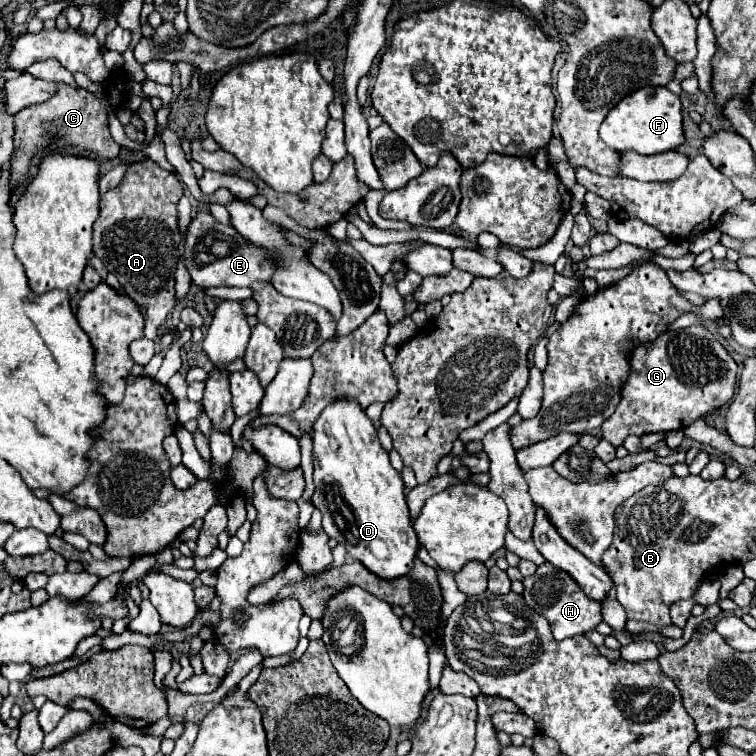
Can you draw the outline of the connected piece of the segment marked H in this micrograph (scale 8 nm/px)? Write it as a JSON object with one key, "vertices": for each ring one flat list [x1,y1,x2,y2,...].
{"vertices":[[544,562,542,566,538,566,538,570,532,576,524,578,522,582,524,582,522,596,524,596,526,604,550,622,552,634,558,642,568,636,586,634,588,630,594,630,602,622,600,604,596,600,590,600,582,592,582,588,578,588,578,584,574,584,574,580,570,580,570,576,566,576,566,572,562,572,560,568,554,568,550,562]]}

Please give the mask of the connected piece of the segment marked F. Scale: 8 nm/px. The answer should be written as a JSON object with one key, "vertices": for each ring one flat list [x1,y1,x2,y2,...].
{"vertices":[[662,86,636,90,608,112,606,120,600,126,600,138,616,152,634,150,638,154,650,156,676,150,684,142,680,98]]}

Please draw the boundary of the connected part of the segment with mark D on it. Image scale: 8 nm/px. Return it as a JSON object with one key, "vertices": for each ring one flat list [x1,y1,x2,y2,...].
{"vertices":[[346,396,332,400,314,424,312,440,316,484,312,504,322,512,324,532,376,576,390,580,410,572,418,538,408,514,404,482,392,468,364,408]]}

